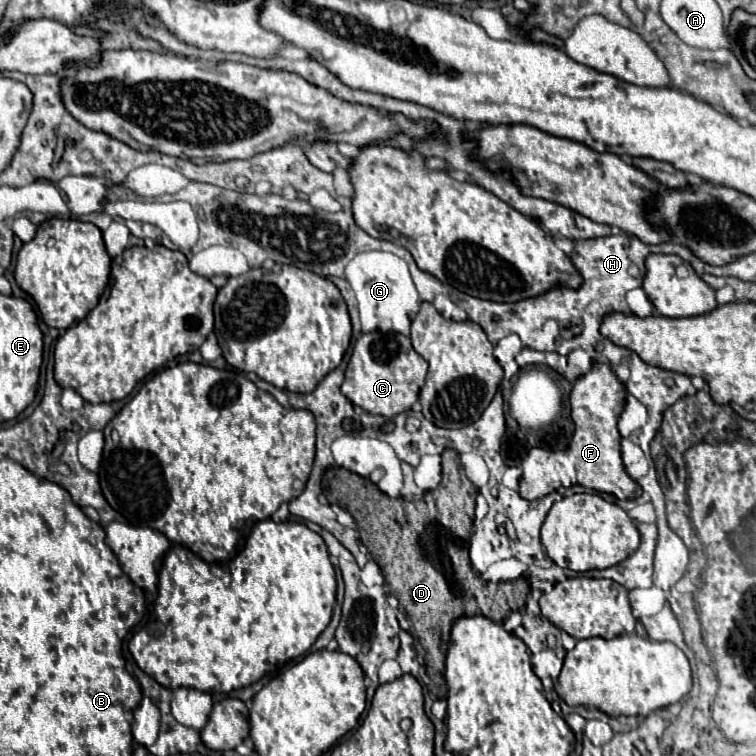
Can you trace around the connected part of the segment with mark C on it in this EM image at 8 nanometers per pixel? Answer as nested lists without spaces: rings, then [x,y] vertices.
[[[366,333],[362,335],[352,351],[350,363],[346,367],[346,379],[342,383],[342,393],[358,407],[372,415],[394,417],[398,413],[410,411],[418,401],[418,393],[424,385],[428,363],[416,355],[410,345],[410,337],[398,333]]]

